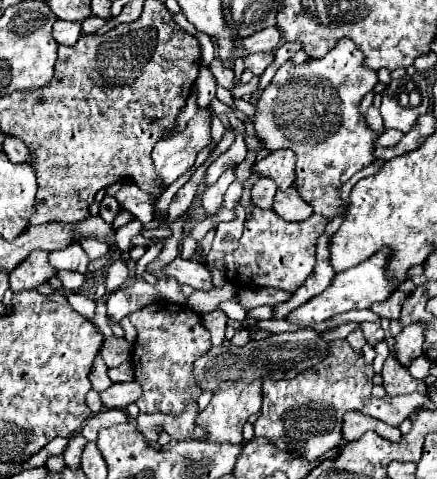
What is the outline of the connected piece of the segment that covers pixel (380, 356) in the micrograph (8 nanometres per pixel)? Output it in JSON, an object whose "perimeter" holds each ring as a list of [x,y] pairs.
{"perimeter":[[[382,340],[382,342],[378,342],[376,346],[374,346],[374,350],[376,350],[376,358],[374,358],[374,370],[376,370],[376,374],[380,374],[380,370],[382,370],[382,364],[384,364],[384,360],[392,354],[390,352],[390,348],[388,348],[388,344]]]}

